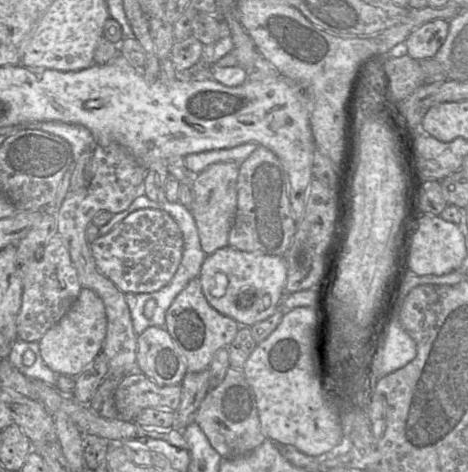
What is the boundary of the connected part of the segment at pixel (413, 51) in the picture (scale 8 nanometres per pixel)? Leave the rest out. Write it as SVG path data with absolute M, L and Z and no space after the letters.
M436 19L416 29L406 40L408 56L417 61L433 59L449 33L449 21Z

